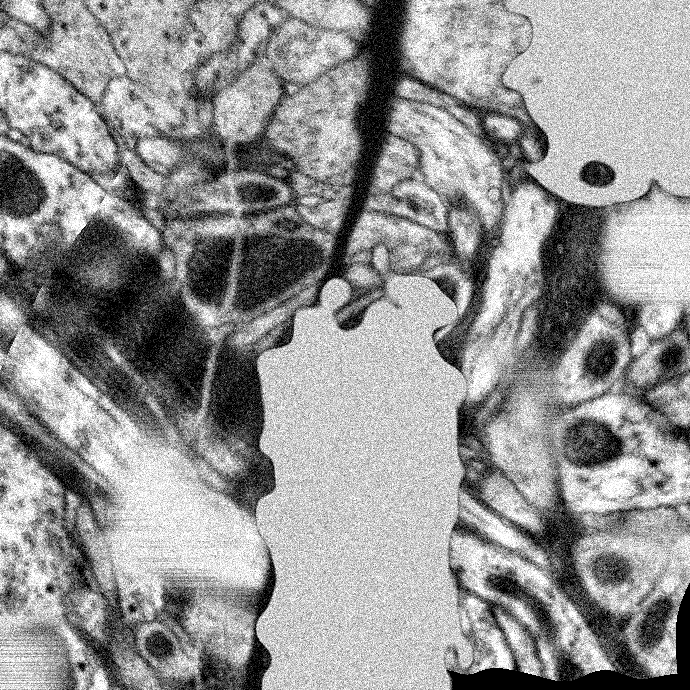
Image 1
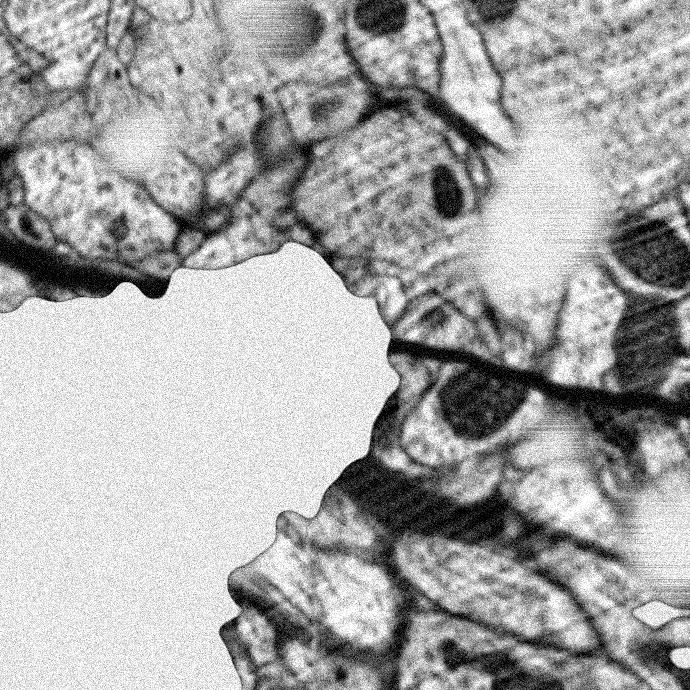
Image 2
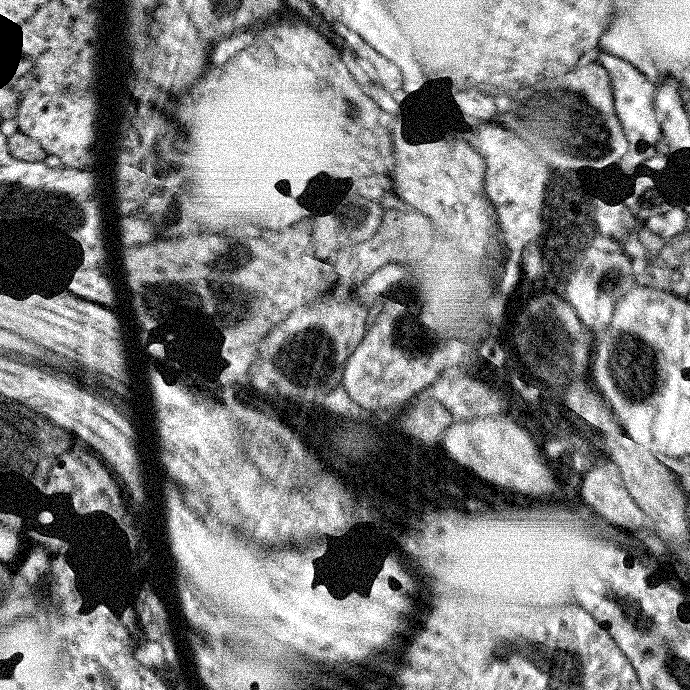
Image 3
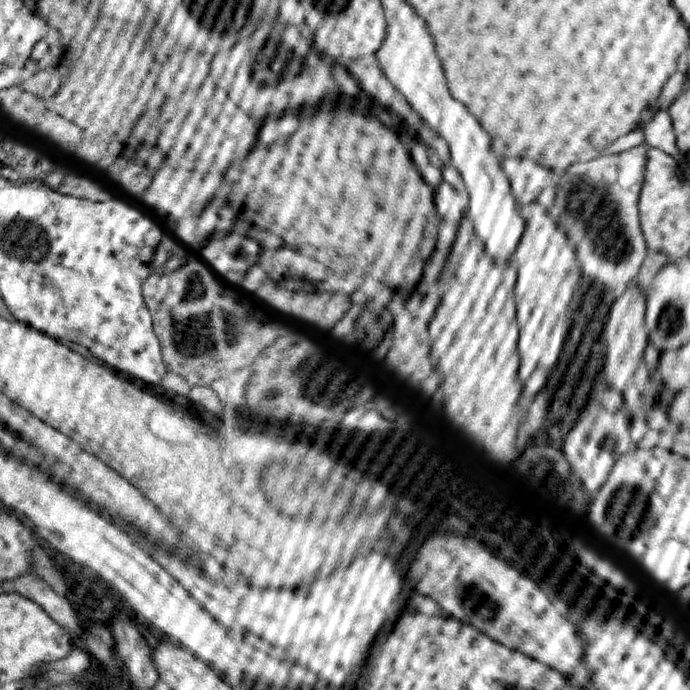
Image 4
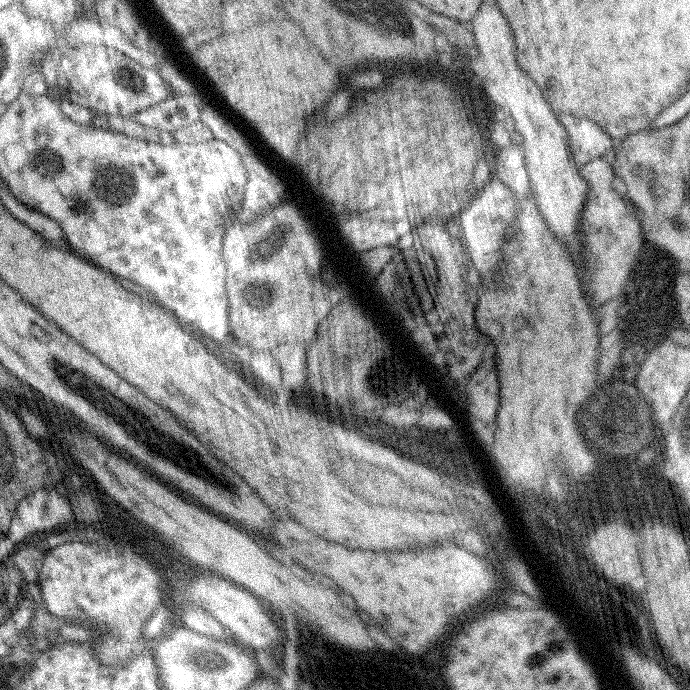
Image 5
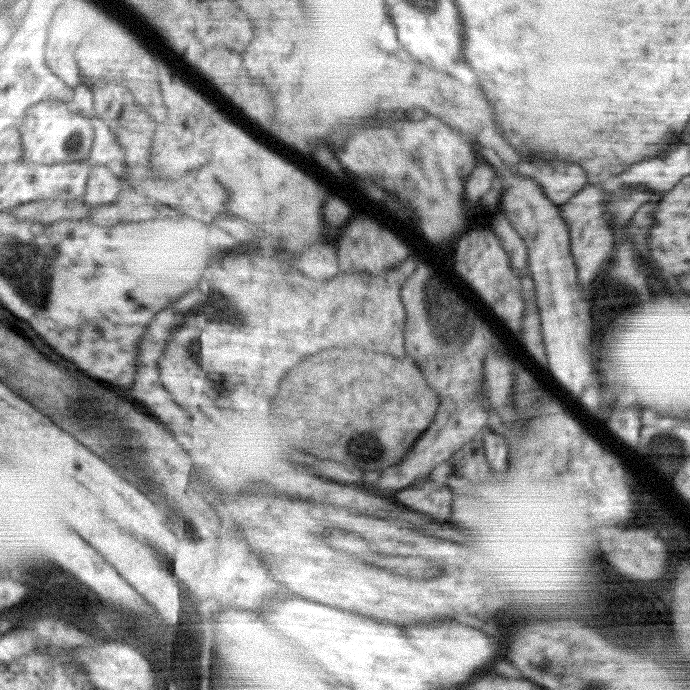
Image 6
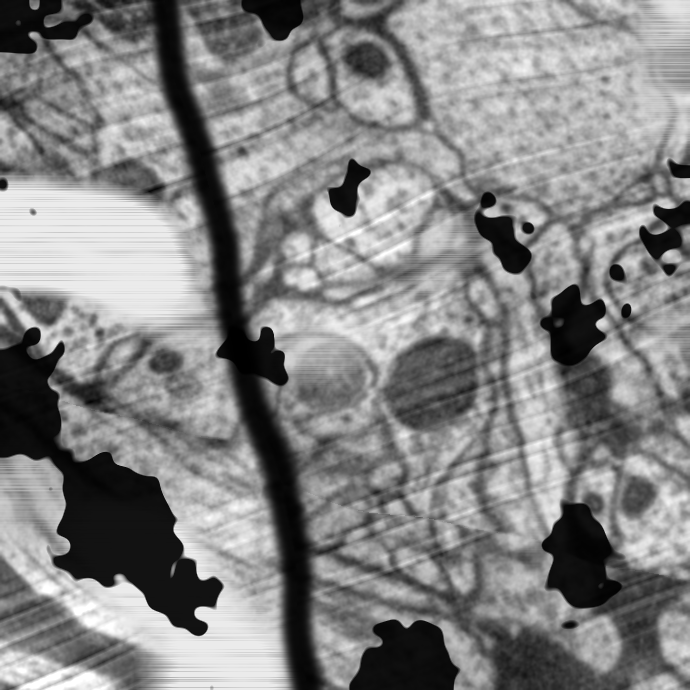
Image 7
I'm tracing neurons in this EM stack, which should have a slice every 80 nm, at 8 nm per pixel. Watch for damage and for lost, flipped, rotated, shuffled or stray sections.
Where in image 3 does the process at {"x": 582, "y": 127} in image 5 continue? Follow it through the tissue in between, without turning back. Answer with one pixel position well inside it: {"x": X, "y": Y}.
{"x": 473, "y": 103}

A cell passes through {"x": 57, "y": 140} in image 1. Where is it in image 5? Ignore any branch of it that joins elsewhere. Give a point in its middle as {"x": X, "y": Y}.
{"x": 111, "y": 83}

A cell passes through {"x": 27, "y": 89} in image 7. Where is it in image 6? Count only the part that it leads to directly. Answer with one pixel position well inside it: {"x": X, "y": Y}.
{"x": 111, "y": 51}

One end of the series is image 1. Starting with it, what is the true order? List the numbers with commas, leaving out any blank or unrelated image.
1, 2, 3, 4, 5, 6, 7

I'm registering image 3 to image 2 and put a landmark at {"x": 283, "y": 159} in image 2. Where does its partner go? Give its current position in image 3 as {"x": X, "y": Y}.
{"x": 176, "y": 67}

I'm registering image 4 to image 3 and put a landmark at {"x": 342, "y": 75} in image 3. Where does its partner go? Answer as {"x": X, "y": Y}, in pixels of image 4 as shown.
{"x": 387, "y": 150}

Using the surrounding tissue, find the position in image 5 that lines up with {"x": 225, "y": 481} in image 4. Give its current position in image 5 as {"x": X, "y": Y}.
{"x": 274, "y": 444}

